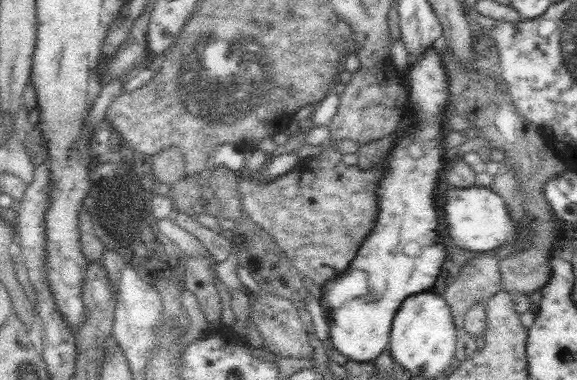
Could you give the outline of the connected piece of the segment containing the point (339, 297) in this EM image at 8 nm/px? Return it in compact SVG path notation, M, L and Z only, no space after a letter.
M440 43L432 45L424 54L419 63L410 62L405 74L410 80L410 92L408 95L409 108L416 118L412 128L404 134L401 140L396 142L394 149L387 155L389 162L385 160L387 171L378 184L377 202L379 214L368 237L362 242L356 258L353 258L349 268L337 278L329 280L322 287L323 296L320 302L323 306L327 319L331 343L338 352L355 362L371 362L387 349L390 342L391 328L395 313L401 309L401 305L412 295L429 291L441 280L437 274L443 272L442 266L445 261L445 246L441 242L437 214L440 208L435 205L433 190L437 186L439 174L444 167L444 156L447 150L441 145L441 136L446 132L445 118L450 110L448 104L449 89L447 72L440 57Z

